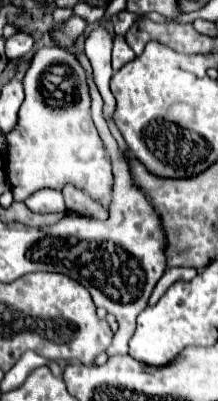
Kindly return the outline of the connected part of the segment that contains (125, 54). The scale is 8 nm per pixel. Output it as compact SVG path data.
M116 35L114 37L114 51L112 51L112 69L118 71L122 65L126 65L128 61L132 61L136 55L130 49L130 45L126 43L124 35Z

